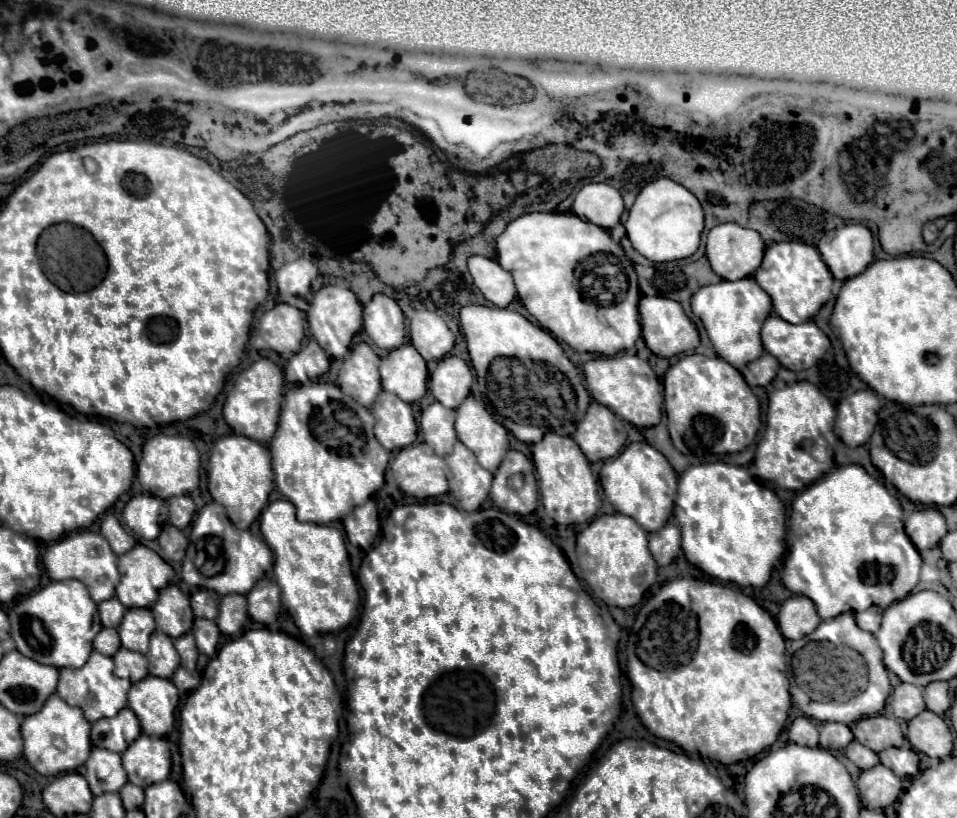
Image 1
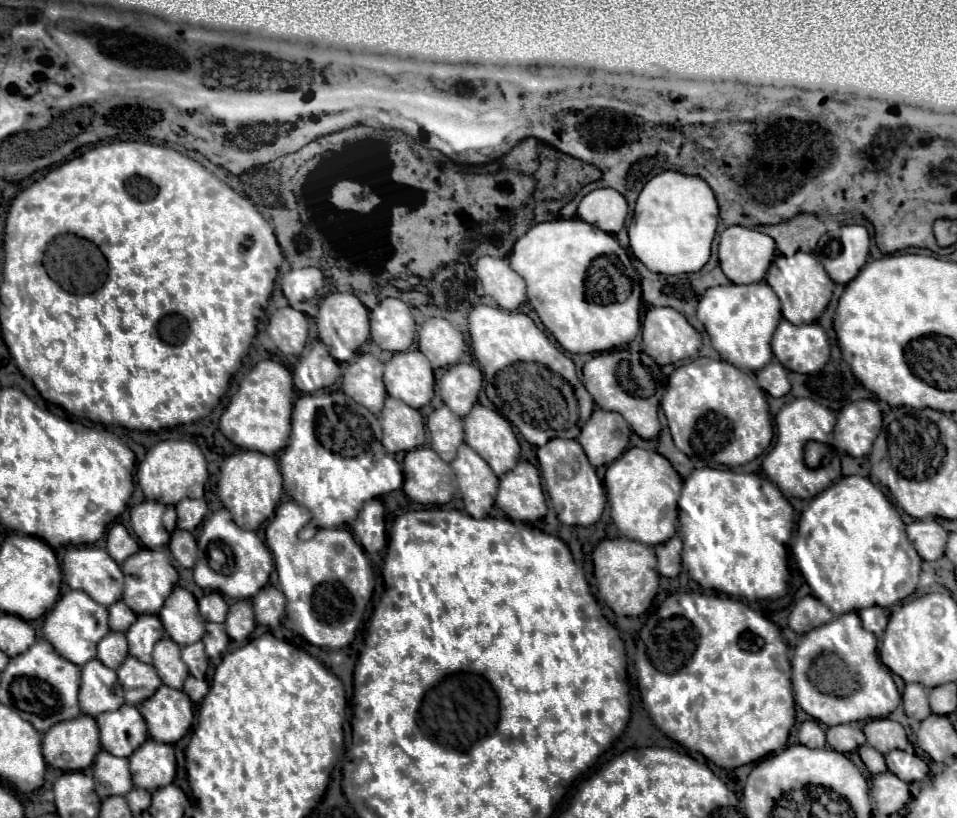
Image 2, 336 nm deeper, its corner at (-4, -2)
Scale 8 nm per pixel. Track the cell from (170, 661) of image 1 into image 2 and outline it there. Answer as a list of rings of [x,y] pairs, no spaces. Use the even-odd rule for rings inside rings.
[[[164,637],[156,643],[154,649],[154,667],[160,673],[160,679],[164,685],[182,689],[186,677],[188,677],[188,667],[184,665],[180,657],[180,645],[176,645],[172,639]]]

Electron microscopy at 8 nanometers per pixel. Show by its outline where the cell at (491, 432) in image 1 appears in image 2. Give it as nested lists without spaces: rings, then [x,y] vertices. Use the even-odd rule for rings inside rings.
[[[476,403],[470,415],[464,417],[464,433],[464,441],[488,461],[498,477],[516,467],[520,457],[518,439],[510,423],[493,407]]]

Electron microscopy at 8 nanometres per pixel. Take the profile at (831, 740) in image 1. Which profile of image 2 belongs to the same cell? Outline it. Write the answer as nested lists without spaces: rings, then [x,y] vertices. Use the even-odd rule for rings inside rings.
[[[834,725],[826,731],[826,741],[832,749],[848,753],[866,743],[866,737],[858,725]]]

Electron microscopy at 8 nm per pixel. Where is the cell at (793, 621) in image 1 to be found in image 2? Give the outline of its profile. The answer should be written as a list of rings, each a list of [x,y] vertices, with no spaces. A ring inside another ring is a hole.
[[[806,595],[804,599],[800,599],[794,605],[788,623],[796,633],[808,633],[808,631],[828,623],[832,617],[834,617],[832,611],[820,599]]]

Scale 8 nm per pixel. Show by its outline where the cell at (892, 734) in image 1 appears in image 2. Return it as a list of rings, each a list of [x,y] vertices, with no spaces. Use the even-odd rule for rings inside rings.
[[[874,719],[864,725],[864,735],[868,745],[878,749],[880,753],[890,753],[894,749],[906,749],[908,737],[904,727],[892,719]]]

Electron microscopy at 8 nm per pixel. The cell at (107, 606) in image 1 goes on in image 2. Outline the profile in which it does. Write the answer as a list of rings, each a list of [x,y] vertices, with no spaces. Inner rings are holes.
[[[116,601],[114,605],[108,607],[108,611],[110,611],[110,629],[112,631],[126,633],[130,629],[130,625],[136,621],[136,613],[132,613],[132,609],[128,609],[128,605],[124,605],[124,601]]]

